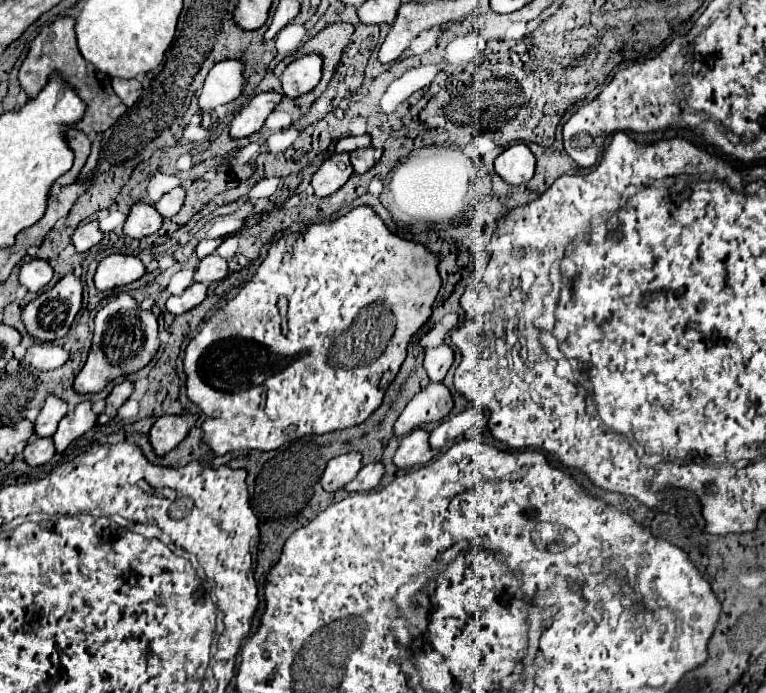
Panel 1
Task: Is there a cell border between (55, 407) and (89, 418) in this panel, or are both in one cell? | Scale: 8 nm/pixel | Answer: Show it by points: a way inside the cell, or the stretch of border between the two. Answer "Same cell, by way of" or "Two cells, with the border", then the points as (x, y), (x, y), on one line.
Two cells, with the border (52, 437), (56, 433), (56, 430), (58, 430), (58, 426), (60, 425), (62, 418), (64, 418), (64, 416), (70, 410)

